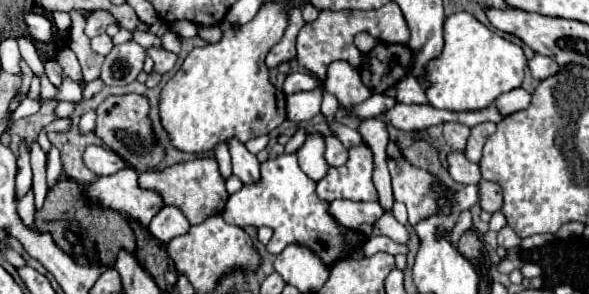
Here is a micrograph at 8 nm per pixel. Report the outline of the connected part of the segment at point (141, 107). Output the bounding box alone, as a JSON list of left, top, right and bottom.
[96,95,162,171]

